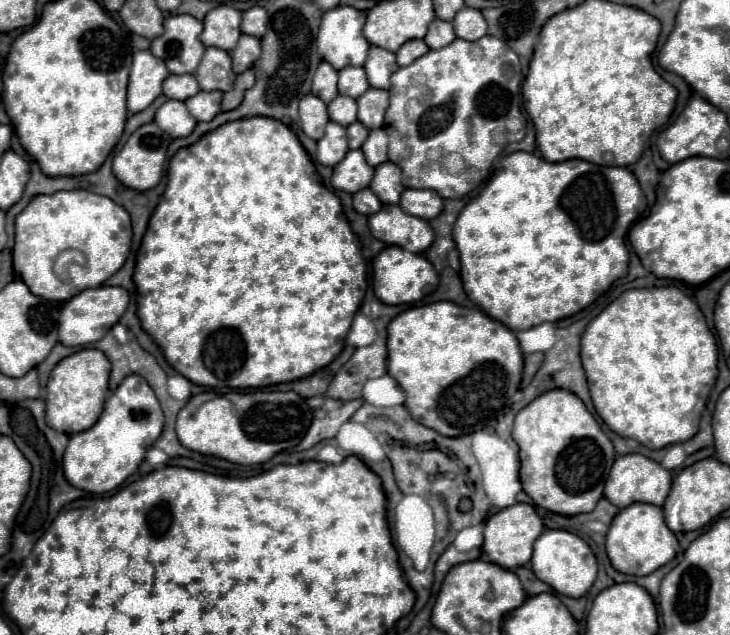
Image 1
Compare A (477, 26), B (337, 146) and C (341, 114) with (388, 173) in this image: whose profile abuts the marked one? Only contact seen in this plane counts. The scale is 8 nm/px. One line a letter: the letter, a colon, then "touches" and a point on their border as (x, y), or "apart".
A: apart
B: apart
C: apart

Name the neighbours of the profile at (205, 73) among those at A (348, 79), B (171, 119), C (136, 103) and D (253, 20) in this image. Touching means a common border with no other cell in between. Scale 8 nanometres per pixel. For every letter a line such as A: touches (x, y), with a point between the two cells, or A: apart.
A: apart
B: apart
C: apart
D: apart

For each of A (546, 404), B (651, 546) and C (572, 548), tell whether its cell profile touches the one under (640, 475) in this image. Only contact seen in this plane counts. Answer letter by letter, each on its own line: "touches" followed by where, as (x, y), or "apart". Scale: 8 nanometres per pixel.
A: touches (607, 475)
B: touches (641, 502)
C: apart

